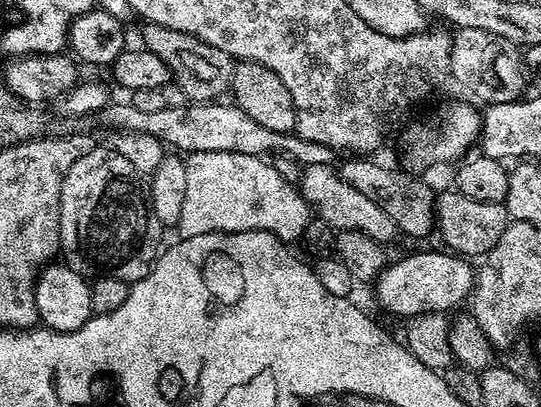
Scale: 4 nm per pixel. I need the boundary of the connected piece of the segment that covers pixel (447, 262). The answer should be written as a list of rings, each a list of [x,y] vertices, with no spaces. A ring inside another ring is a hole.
[[[412,253],[401,261],[385,264],[374,282],[376,301],[388,313],[407,319],[423,313],[447,314],[448,309],[469,300],[474,289],[474,269],[463,256],[444,253]]]

